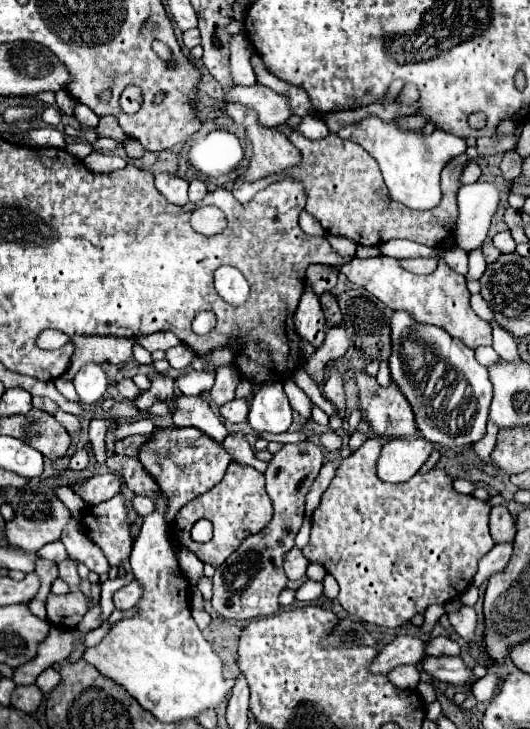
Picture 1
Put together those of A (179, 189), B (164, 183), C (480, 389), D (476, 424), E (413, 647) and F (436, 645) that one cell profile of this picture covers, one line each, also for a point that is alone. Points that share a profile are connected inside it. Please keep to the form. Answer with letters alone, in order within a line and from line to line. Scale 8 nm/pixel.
A B
C D
E
F

